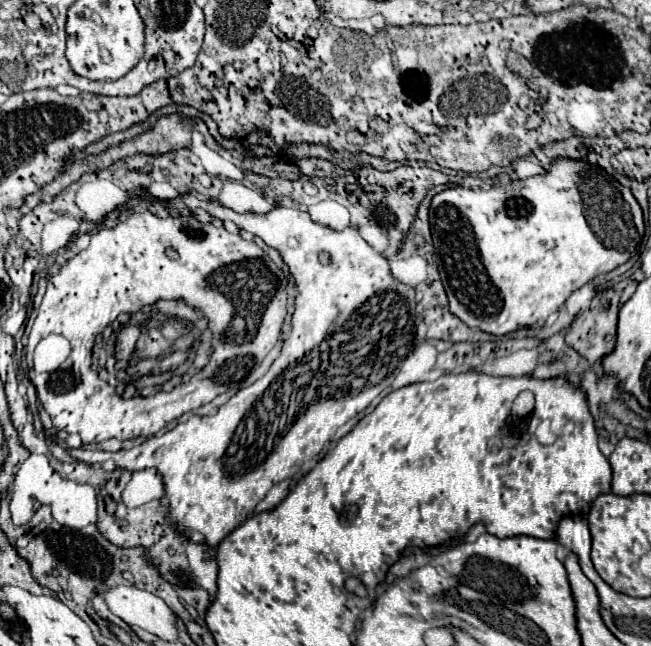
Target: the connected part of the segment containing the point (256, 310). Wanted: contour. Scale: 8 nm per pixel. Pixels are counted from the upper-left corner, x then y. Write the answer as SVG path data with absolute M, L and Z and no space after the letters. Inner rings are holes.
M142 210L126 216L122 222L118 222L112 228L102 228L90 236L90 246L82 252L78 252L74 258L70 258L58 274L54 274L48 280L46 294L42 298L42 304L38 308L38 316L32 324L30 340L26 346L26 352L34 352L36 344L50 336L50 334L62 334L70 340L72 352L68 360L50 374L36 374L30 372L30 382L36 386L38 400L42 402L44 410L52 418L52 424L58 432L64 434L80 434L82 444L100 444L110 438L118 440L132 440L132 438L148 438L156 432L160 432L164 426L168 426L172 420L180 418L186 412L196 410L202 404L208 404L228 388L240 384L246 380L252 366L260 364L264 356L274 348L276 340L280 338L284 318L288 314L288 294L286 290L280 292L280 286L284 282L286 274L282 268L278 268L264 250L254 240L244 240L240 234L230 234L224 226L214 226L212 222L202 224L196 220L194 214L178 216L178 218L158 218L156 214ZM168 246L174 246L180 254L178 260L166 258L164 250ZM160 298L164 300L178 300L184 298L188 306L198 308L204 312L204 316L210 322L210 330L214 332L214 354L210 362L200 370L188 384L176 386L172 392L156 392L150 398L130 398L124 400L120 394L114 392L114 388L108 382L102 382L94 370L90 370L92 360L92 348L96 336L112 324L118 314L134 314L142 310L144 306L156 304Z

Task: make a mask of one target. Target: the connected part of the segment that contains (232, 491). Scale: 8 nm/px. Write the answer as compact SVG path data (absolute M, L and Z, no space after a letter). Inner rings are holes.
M192 194L176 196L172 208L176 210L176 206L188 206L190 210L200 206L220 220L232 220L238 228L260 236L266 246L278 248L290 272L296 276L296 288L300 290L294 314L326 316L330 320L330 324L326 324L324 320L292 324L292 334L288 336L280 358L270 366L266 376L234 394L214 416L190 416L186 422L176 424L162 436L152 436L130 450L70 450L70 456L74 460L86 464L102 464L106 460L114 460L118 468L130 472L156 468L164 480L164 496L168 498L168 520L182 534L200 532L204 536L204 544L216 548L234 528L238 528L248 518L248 514L256 508L260 500L264 500L274 484L292 478L306 462L318 458L324 444L334 438L336 430L358 412L366 410L372 400L392 384L394 370L410 354L414 344L418 320L416 292L412 286L402 284L390 274L388 260L380 252L376 252L354 226L338 232L328 226L316 224L310 214L300 208L284 206L274 206L266 214L238 214L216 200L198 200ZM240 422L242 432L236 432Z

